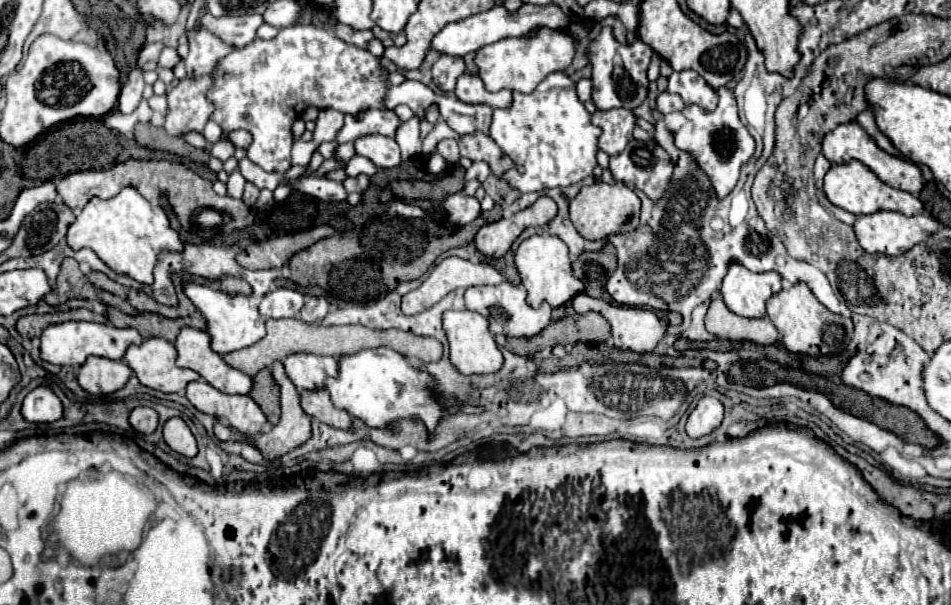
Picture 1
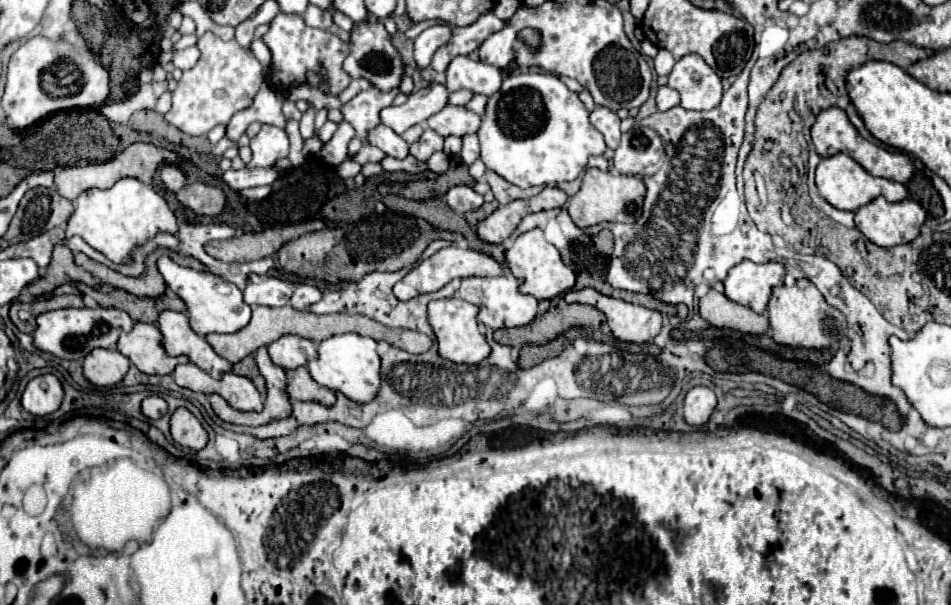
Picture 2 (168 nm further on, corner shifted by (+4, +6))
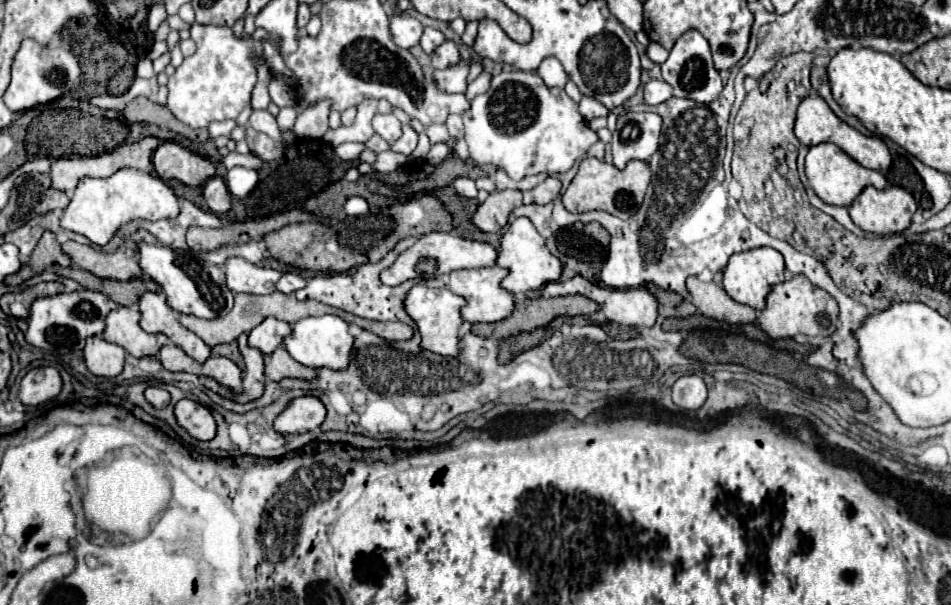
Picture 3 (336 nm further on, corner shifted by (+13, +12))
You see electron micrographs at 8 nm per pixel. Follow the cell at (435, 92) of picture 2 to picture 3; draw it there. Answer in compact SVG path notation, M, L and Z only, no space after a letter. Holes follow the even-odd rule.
M460 63L444 71L434 71L434 83L438 89L444 89L444 93L464 93L466 75L468 75L468 65Z

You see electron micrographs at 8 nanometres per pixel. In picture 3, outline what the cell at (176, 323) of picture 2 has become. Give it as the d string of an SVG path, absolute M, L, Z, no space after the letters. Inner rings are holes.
M144 293L140 297L140 327L146 333L164 333L174 345L186 351L198 363L204 363L210 357L210 347L180 325L178 315L172 307L168 307L164 293Z

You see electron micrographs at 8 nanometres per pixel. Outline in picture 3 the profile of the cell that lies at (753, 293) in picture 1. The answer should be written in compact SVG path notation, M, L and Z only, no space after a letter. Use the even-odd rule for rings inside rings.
M760 247L752 249L746 253L736 253L730 257L726 269L724 269L724 291L738 303L744 303L756 311L764 309L766 305L766 295L770 293L772 285L784 281L784 259L776 249L770 247Z

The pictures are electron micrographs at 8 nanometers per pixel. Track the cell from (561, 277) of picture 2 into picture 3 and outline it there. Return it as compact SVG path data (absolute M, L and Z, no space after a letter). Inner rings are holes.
M520 217L512 225L508 225L508 231L504 231L500 239L500 251L498 251L496 263L508 269L508 275L504 277L502 287L506 291L512 291L514 295L534 291L548 283L554 283L560 279L560 273L562 273L560 261L548 251L546 241L542 239L542 235L536 231L536 227L528 217Z

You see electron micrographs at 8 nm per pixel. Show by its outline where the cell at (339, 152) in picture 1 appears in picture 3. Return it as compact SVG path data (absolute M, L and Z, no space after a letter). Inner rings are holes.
M340 143L334 151L344 161L356 161L356 157L360 155L362 149L364 149L364 143Z

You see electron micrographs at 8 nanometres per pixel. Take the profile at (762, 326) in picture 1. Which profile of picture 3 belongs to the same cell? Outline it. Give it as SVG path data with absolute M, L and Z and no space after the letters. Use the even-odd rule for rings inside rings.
M688 277L686 281L690 301L702 313L710 319L720 319L734 325L746 325L756 321L756 311L748 305L742 305L734 301L720 285L716 283L704 283L698 277Z

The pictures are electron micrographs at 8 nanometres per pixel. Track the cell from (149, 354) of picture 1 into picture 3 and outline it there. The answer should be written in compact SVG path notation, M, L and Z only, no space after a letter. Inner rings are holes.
M138 305L118 307L106 317L104 339L116 345L122 345L134 357L154 357L164 345L170 345L170 339L162 333L152 335L140 327Z

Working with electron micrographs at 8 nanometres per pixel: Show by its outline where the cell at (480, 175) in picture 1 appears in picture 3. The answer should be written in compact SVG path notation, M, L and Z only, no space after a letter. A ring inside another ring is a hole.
M450 115L450 117L448 117L448 121L446 121L446 125L448 125L448 131L450 131L448 145L450 145L450 147L454 147L454 143L456 143L460 137L464 137L462 115Z

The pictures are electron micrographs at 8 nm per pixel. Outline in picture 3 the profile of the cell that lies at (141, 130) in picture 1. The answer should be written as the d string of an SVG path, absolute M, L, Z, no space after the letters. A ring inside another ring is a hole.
M138 97L138 99L130 101L124 109L124 119L128 123L154 123L158 127L166 127L166 129L170 129L186 139L192 139L192 141L206 141L208 139L206 129L192 129L192 127L180 123L166 107L156 105L146 97Z

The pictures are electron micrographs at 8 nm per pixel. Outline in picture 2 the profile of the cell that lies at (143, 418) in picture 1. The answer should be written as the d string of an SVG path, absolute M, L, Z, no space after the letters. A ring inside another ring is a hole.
M149 395L143 399L143 405L141 405L143 413L149 417L149 419L159 419L161 415L167 413L167 403L163 397L159 395Z

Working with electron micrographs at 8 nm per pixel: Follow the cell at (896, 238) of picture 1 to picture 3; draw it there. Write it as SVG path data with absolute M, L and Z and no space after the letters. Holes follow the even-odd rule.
M890 185L882 191L866 187L848 207L852 221L874 235L894 235L910 227L916 211L914 197L902 187Z

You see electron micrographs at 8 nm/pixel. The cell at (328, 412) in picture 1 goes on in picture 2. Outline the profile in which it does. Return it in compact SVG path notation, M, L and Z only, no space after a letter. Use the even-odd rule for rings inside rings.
M297 367L297 369L289 369L287 371L287 393L291 399L297 401L305 401L305 399L313 399L319 403L333 403L335 393L327 387L321 387L311 375L309 371L305 371L305 367Z

